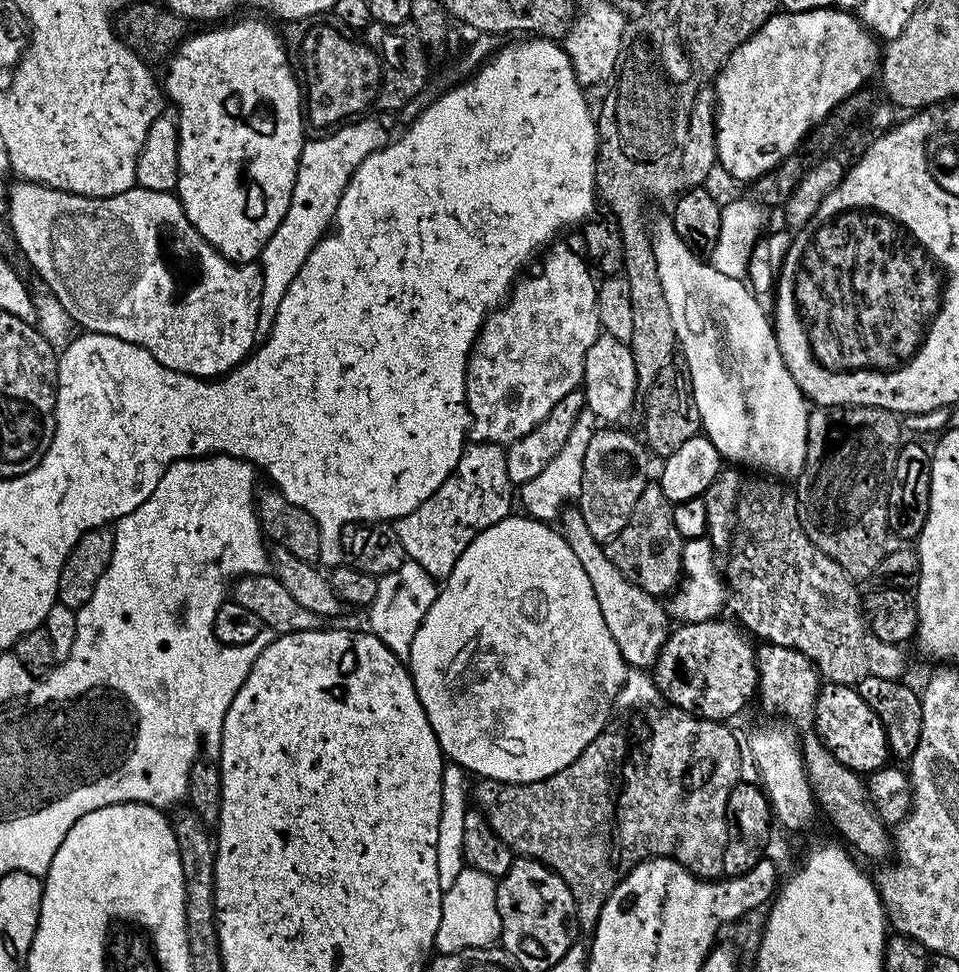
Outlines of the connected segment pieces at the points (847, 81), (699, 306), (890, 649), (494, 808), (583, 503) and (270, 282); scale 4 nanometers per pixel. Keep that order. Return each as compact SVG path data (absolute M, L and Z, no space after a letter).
M815 8L809 12L785 12L783 10L777 12L749 40L742 42L742 46L738 46L738 50L734 50L734 54L730 54L730 58L725 62L724 67L720 69L714 81L716 91L716 159L719 167L724 167L734 179L747 180L747 182L756 181L772 168L778 167L789 155L795 153L801 147L805 136L826 118L827 114L834 109L838 102L842 102L848 95L863 89L866 85L864 83L871 76L873 79L881 56L882 48L877 37L873 36L851 11L839 8Z
M664 216L658 219L655 224L651 225L650 235L652 238L651 248L654 250L655 264L658 266L658 280L662 285L662 292L665 295L666 306L669 307L670 318L673 319L675 336L678 343L679 351L684 357L685 367L688 369L688 376L691 378L692 393L695 398L695 405L698 406L701 429L707 436L708 440L718 450L721 459L742 468L751 468L754 466L755 471L767 472L776 478L787 480L795 479L799 476L805 466L805 454L808 452L808 413L810 411L808 401L801 394L801 388L794 382L793 375L790 374L782 362L781 351L778 350L775 327L757 298L744 286L741 279L730 277L725 271L716 269L710 262L697 256L692 252L679 237L674 228L671 217Z
M736 466L725 467L714 478L714 482L709 488L704 491L702 497L706 502L706 522L708 523L706 538L712 543L712 551L716 553L716 567L720 569L727 587L730 589L730 608L736 611L737 617L735 616L735 619L739 621L753 637L761 636L759 638L761 641L769 644L777 644L778 646L786 646L790 650L798 650L802 654L806 654L806 658L810 658L810 662L816 664L816 669L820 671L820 675L825 681L834 684L858 686L862 682L862 678L901 679L901 677L905 675L903 673L904 667L908 664L907 658L904 657L905 649L899 644L882 642L882 638L878 638L878 634L874 634L868 629L868 623L864 621L862 592L856 589L859 587L854 583L852 577L846 574L846 570L842 570L842 566L838 566L838 562L834 562L834 558L822 554L822 550L818 550L814 546L814 542L810 542L810 538L798 518L795 495L793 495L789 489L787 492L782 486L784 485L783 483L777 482L767 475L751 474L752 476L747 476L747 474L749 474L747 471L741 470Z
M664 706L661 712L652 711L656 710L644 710L639 714L629 715L632 717L621 728L613 727L611 730L600 732L598 738L594 738L594 742L590 742L590 746L586 746L586 750L582 750L582 754L574 758L574 762L570 762L570 766L558 770L552 776L547 776L545 780L535 780L525 784L508 784L505 780L486 780L488 788L484 788L480 778L475 781L470 792L475 807L484 815L486 822L490 822L490 830L494 830L494 834L498 834L498 838L502 838L502 842L506 842L506 846L512 849L517 857L542 862L549 870L558 873L562 882L566 882L566 886L570 886L570 894L574 894L576 903L576 922L579 931L582 930L585 934L595 929L598 918L602 914L602 906L606 906L606 898L610 898L614 886L618 886L620 879L630 869L646 859L654 856L673 857L683 868L690 870L702 880L718 880L724 876L730 790L734 790L734 786L741 783L739 746L735 741L734 731L727 723L719 720L703 720L671 706Z
M620 426L597 427L594 438L586 450L586 462L582 462L582 486L578 507L582 522L594 534L594 538L607 542L630 522L634 502L638 502L642 490L650 483L648 476L650 453L639 435L631 436L623 432Z
M368 118L353 119L321 135L324 136L321 140L309 139L305 143L286 218L282 218L278 230L274 230L270 242L266 242L266 246L260 252L258 263L262 274L261 325L271 325L278 304L282 302L290 282L294 282L294 274L302 270L310 250L314 250L314 246L323 240L331 229L336 218L338 202L356 167L377 148L383 148L389 143L390 135L388 136L387 130L378 121L364 119Z

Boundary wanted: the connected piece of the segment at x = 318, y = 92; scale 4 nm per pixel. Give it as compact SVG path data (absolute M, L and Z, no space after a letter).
M316 24L286 44L288 64L300 83L307 123L311 127L313 124L316 128L324 128L320 130L331 129L349 118L367 113L364 111L376 103L382 75L375 47L367 48L360 38L353 38L347 31L329 24Z

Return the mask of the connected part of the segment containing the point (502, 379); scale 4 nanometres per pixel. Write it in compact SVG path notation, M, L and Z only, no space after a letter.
M553 243L543 253L544 269L533 276L525 275L513 287L503 305L488 313L480 328L466 370L470 417L468 440L473 444L512 444L541 424L550 410L554 410L554 406L566 398L566 394L581 387L586 352L602 335L596 297L598 280L589 261L581 253L580 257L574 249L560 243Z

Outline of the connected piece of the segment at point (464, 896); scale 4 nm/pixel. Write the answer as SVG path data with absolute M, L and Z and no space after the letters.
M465 866L454 883L444 889L442 918L438 918L438 934L435 951L454 954L471 948L491 948L500 938L500 915L498 914L497 877L482 874Z

